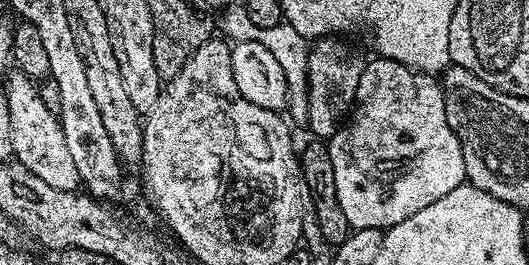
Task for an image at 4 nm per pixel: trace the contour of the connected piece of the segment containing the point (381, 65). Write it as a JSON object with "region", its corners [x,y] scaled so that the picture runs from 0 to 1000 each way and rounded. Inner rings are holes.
{"region":[[[715,215],[705,226],[694,226],[686,242],[681,313],[673,328],[669,392],[658,453],[620,521],[628,585],[628,645],[635,660],[635,751],[643,766],[643,796],[650,796],[650,826],[658,826],[664,868],[669,872],[732,864],[749,842],[764,842],[764,826],[786,811],[786,796],[802,796],[802,781],[809,781],[809,766],[824,766],[824,751],[839,751],[839,736],[847,736],[847,721],[870,706],[881,683],[877,570],[870,555],[870,525],[858,506],[854,479],[847,479],[847,434],[839,404],[834,317],[815,279],[775,260],[769,245],[758,245],[754,230],[737,230],[732,215]]]}

